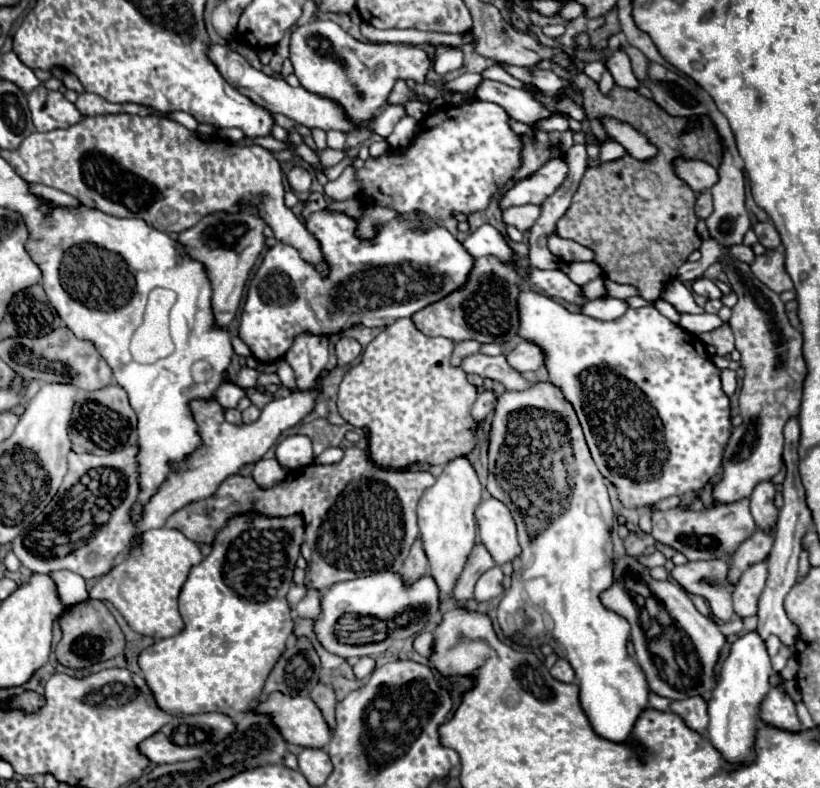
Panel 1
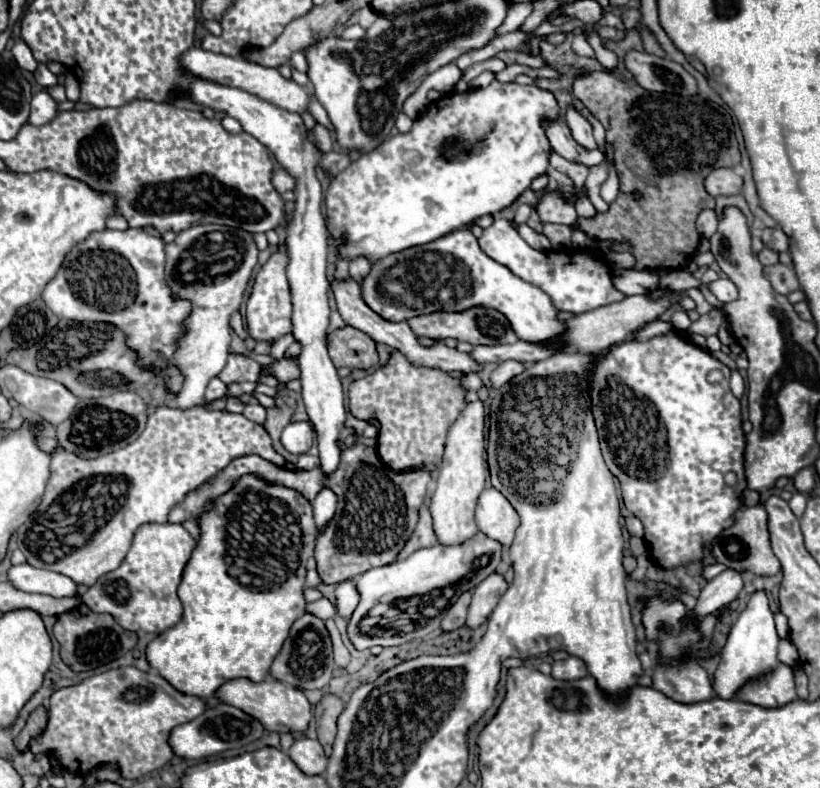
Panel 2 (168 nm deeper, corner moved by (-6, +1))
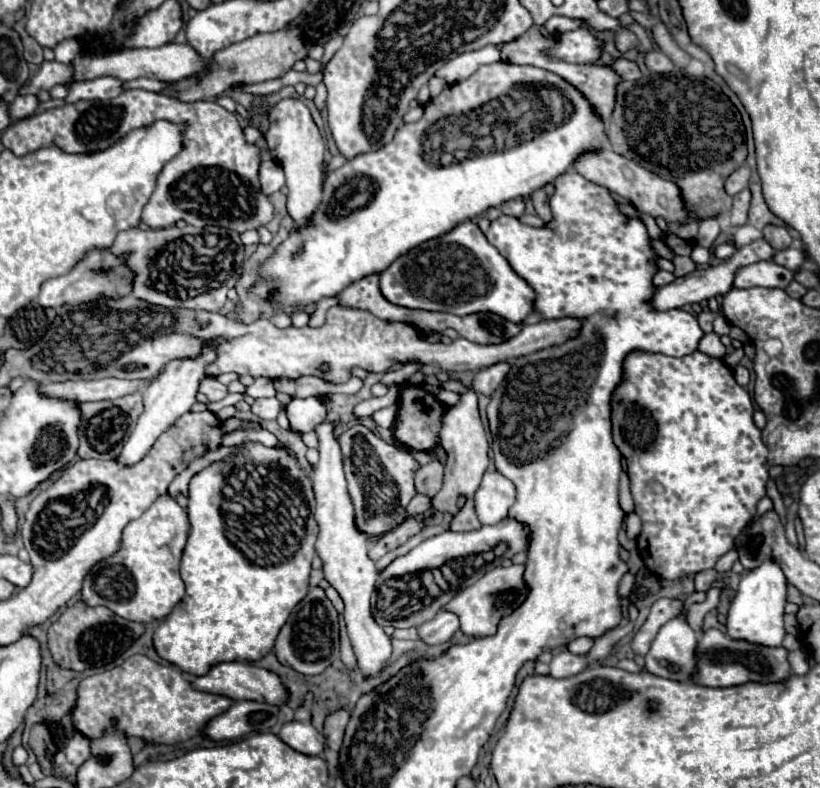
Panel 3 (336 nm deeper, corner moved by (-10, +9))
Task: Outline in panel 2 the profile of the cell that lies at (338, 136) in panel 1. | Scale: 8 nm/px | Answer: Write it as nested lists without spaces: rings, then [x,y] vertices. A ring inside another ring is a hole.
[[[312,97],[312,101],[310,101],[310,107],[308,107],[308,111],[312,113],[312,117],[316,119],[316,123],[320,123],[320,125],[324,125],[326,129],[330,129],[330,131],[334,131],[334,125],[330,123],[330,119],[328,119],[328,115],[326,115],[326,111],[324,111],[324,107]]]

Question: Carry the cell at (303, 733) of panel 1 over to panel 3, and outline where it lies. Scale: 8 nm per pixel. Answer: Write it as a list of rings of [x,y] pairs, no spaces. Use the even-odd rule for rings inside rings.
[[[232,661],[232,663],[218,663],[214,665],[206,675],[200,675],[200,677],[192,677],[190,679],[190,685],[198,691],[206,691],[206,693],[216,693],[216,695],[226,695],[234,701],[240,701],[240,699],[252,699],[252,701],[266,701],[266,703],[274,703],[274,705],[280,705],[284,699],[286,699],[286,689],[282,687],[280,679],[276,673],[268,671],[268,669],[260,669],[260,667],[254,667],[250,663],[238,663],[238,661]]]

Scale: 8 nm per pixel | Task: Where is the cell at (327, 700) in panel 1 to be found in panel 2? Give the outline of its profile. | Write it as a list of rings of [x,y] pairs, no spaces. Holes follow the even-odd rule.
[[[324,695],[316,705],[316,731],[326,755],[332,753],[332,743],[336,737],[336,719],[344,709],[344,701],[336,695]]]

